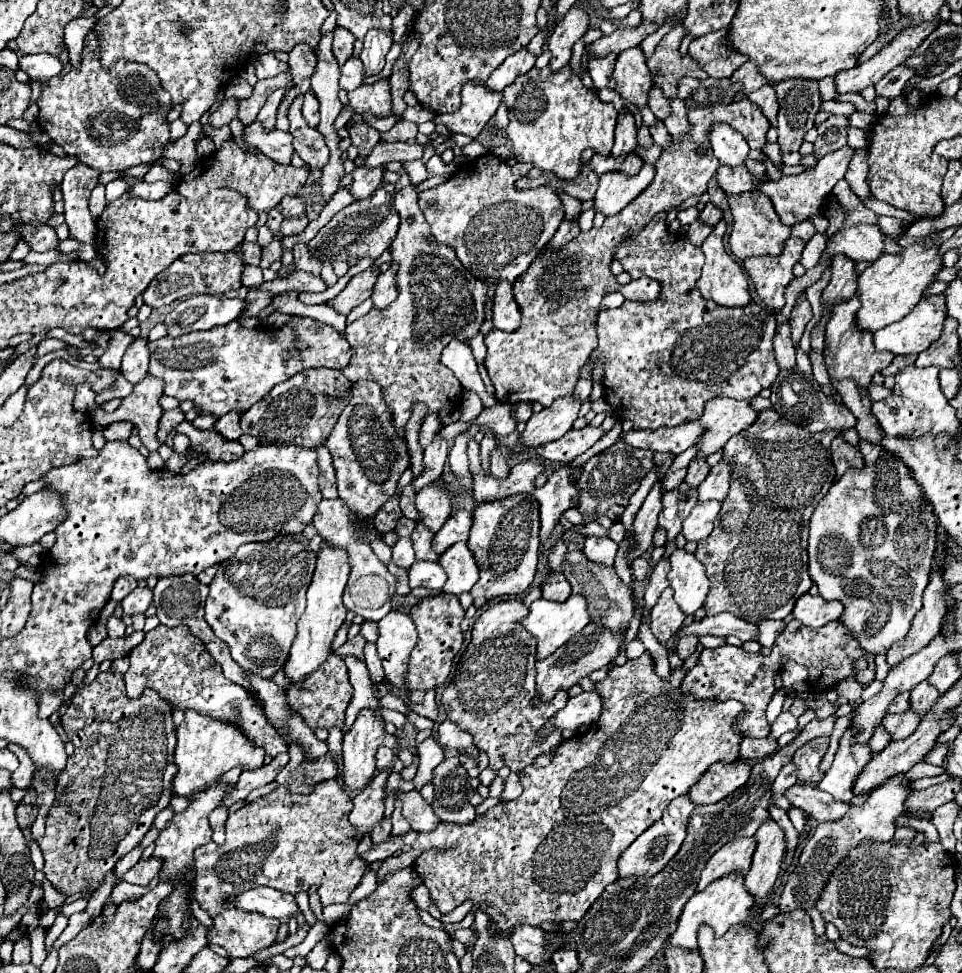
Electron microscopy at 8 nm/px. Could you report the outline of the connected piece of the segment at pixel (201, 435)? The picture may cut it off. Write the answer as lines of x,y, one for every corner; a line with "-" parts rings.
181,421
175,429
191,439
191,447
195,447
195,457
207,453
209,459
215,461
235,461
245,453
239,441
229,441
215,429
199,431
189,421

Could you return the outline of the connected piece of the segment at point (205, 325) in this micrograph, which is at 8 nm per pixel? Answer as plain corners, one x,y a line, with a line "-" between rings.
197,295
181,301
167,317
165,325
171,337
181,337
193,331
209,331
219,325
227,325
243,315
247,299
227,299
213,295

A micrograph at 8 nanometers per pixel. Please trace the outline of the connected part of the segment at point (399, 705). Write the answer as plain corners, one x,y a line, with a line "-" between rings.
391,693
382,697
379,700
379,704
383,708
399,711
403,713
403,715
407,715
407,713
409,713
409,711
407,711
406,709
405,703
401,699
399,699
398,697
396,697
395,695

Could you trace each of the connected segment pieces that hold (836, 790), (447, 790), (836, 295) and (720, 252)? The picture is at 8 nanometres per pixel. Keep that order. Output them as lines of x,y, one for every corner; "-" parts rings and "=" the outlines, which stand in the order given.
849,727
845,731
845,735
839,741
839,749
835,753
835,761
831,769
825,773
823,781
819,783
819,789
831,793
835,801
843,801
843,803
853,799
851,787
857,775
863,771
865,763
869,763
873,755
867,743
859,745
855,741
855,733
857,733
857,727
=
447,757
435,769
433,785
433,809
441,821
455,825
469,825
475,821
475,809
469,803
469,799
475,795
475,789
471,787
465,767
459,767
457,757
=
835,255
833,263
831,263
831,269
833,269
833,277
831,277
831,283
827,285
827,289
823,291
823,303
829,301
831,305
833,303
839,303
851,295
855,295
857,291
857,269
855,269
855,261
849,259
847,255
=
721,219
715,227
713,227
713,231
711,231
711,235
703,241
703,245
701,245
701,249
703,249
703,253
705,253
705,265
703,265
703,273
701,273
701,277
699,277
699,281
697,281
697,287
699,287
699,291
701,291
701,295
705,297
705,299
711,299
711,301
715,301
715,303
719,303
719,305
723,305
723,307
739,307
739,305
747,305
747,303
751,303
751,297
749,297
749,285
747,285
747,277
743,275
743,271
741,271
741,267
737,265
737,261
725,251
725,247
723,247
723,237
725,237
725,219

